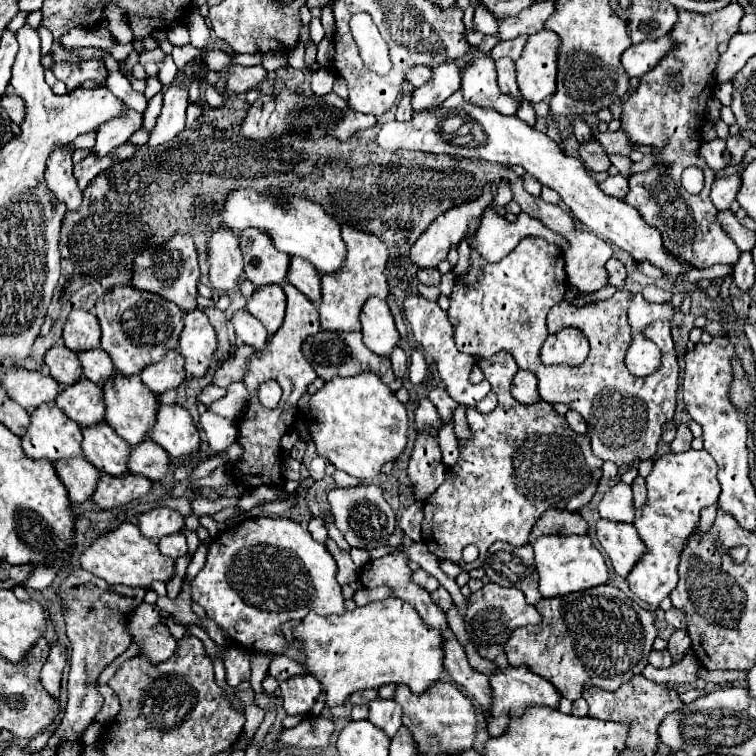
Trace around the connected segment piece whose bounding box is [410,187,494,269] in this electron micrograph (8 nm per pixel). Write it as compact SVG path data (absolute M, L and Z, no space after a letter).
M484 187L482 195L476 199L476 201L470 201L470 203L464 203L464 205L458 205L458 207L452 207L450 211L442 213L420 237L418 241L412 245L412 251L410 251L410 261L418 267L418 269L428 269L428 267L438 267L440 261L446 259L448 251L452 247L458 247L458 243L462 243L462 239L466 239L468 235L468 229L470 229L470 223L474 219L482 219L484 211L488 209L488 205L492 203L492 191L490 187Z

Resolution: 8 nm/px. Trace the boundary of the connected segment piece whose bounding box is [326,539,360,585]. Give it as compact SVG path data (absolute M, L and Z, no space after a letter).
M326 539L326 547L328 547L328 551L332 553L332 557L334 557L336 563L338 563L338 583L344 585L344 583L356 581L360 569L358 569L358 567L354 565L354 561L350 559L350 553L344 551L344 549L340 549L332 539Z

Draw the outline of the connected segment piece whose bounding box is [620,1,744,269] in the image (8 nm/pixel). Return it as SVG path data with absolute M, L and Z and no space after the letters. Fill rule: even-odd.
M736 1L708 15L678 11L678 23L670 31L678 47L642 77L638 91L624 103L620 119L622 129L630 135L630 139L636 145L654 147L654 157L658 163L654 169L646 173L636 173L628 179L630 193L626 195L624 201L634 209L638 209L640 215L646 219L646 223L652 223L662 233L664 247L672 255L686 259L692 267L698 269L710 265L734 265L740 257L736 243L722 231L718 223L714 223L718 209L712 205L708 197L710 185L714 181L714 171L704 161L696 159L696 151L702 145L700 127L706 115L706 101L718 87L714 79L714 69L720 57L718 45L728 43L730 37L738 33L738 23L742 15L744 11ZM674 71L678 71L678 79L682 79L682 91L674 91L674 87L668 85L670 83L668 77L674 75ZM690 165L704 167L706 185L698 195L690 195L680 183L682 171ZM668 223L690 223L690 225L684 225L684 231L678 231L680 241L674 241L670 237L672 229L668 227Z

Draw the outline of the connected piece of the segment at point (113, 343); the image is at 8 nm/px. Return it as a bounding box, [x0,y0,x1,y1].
[94,285,184,375]

